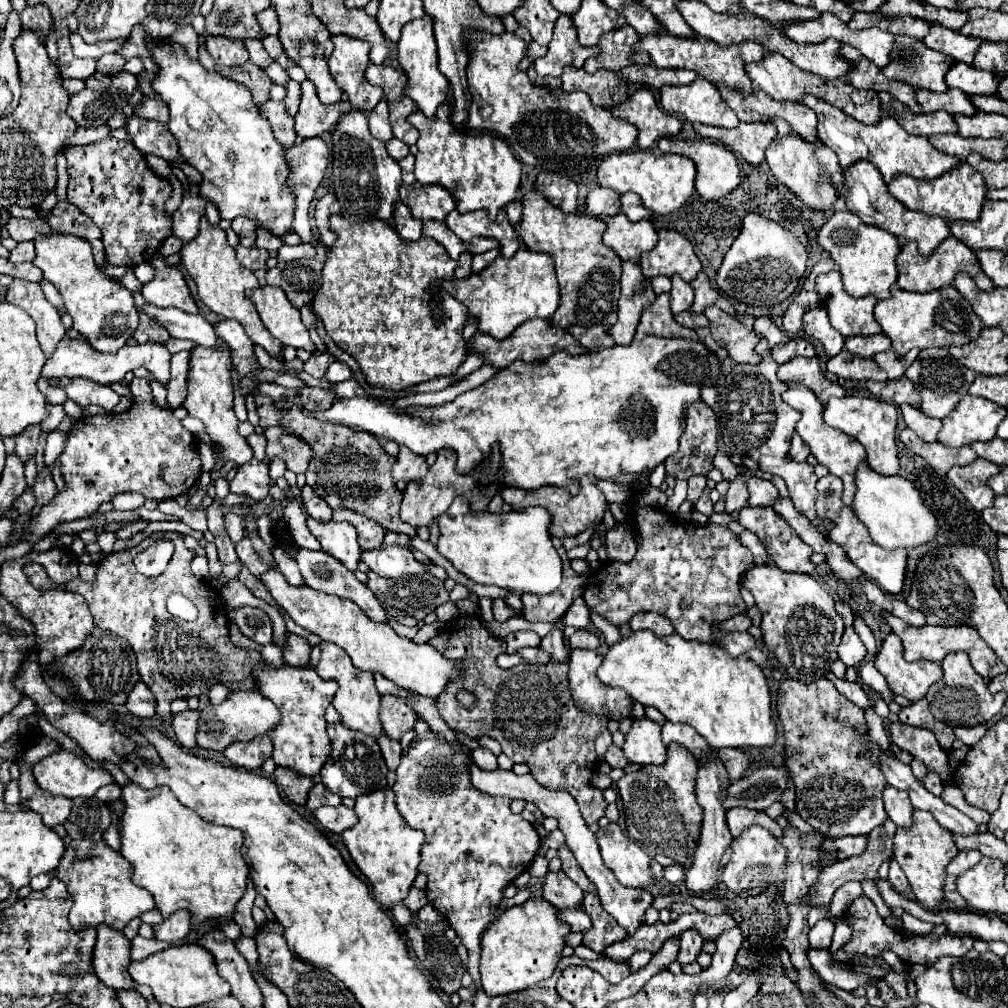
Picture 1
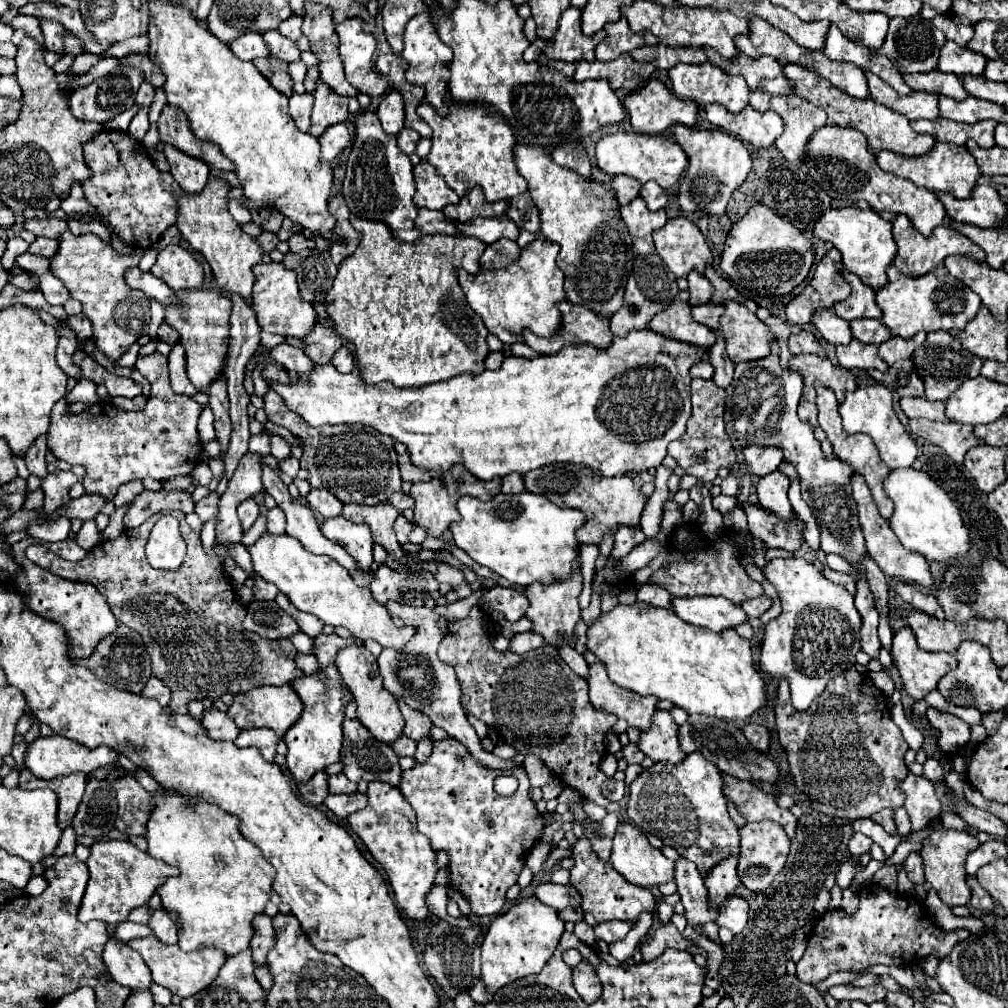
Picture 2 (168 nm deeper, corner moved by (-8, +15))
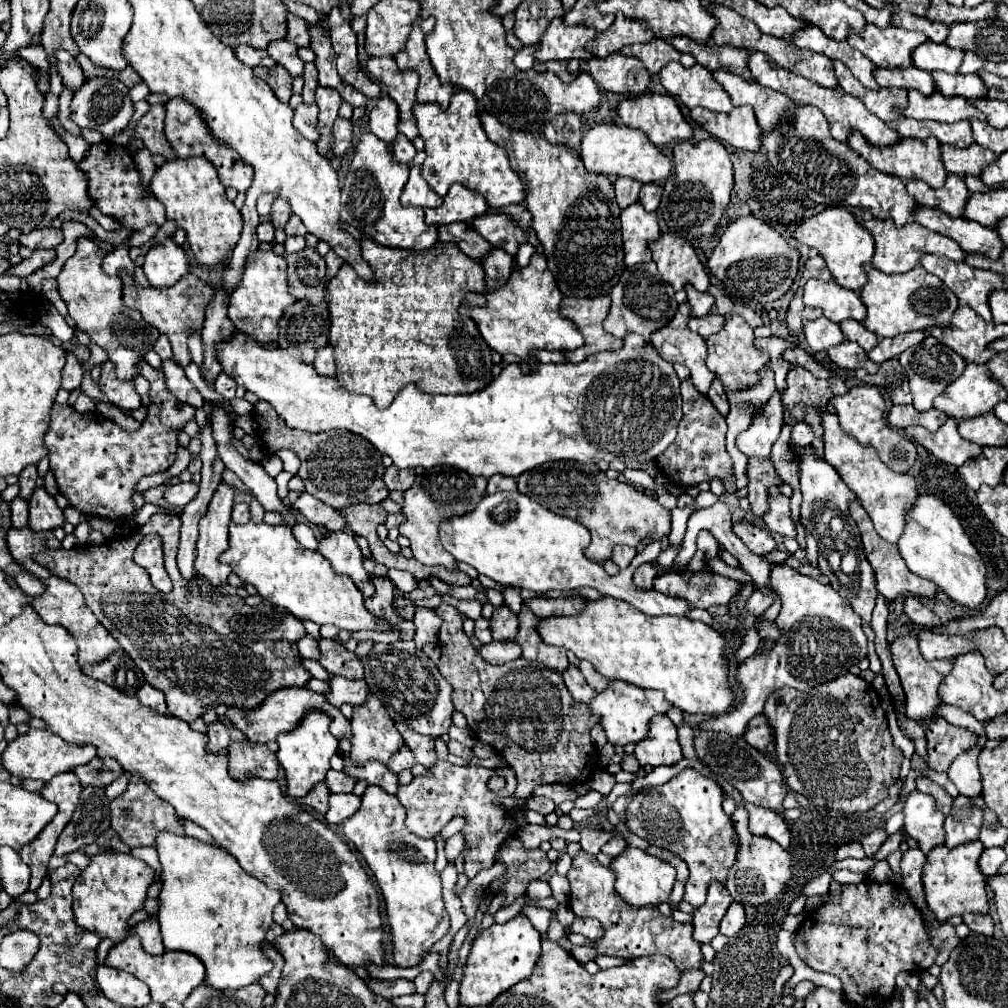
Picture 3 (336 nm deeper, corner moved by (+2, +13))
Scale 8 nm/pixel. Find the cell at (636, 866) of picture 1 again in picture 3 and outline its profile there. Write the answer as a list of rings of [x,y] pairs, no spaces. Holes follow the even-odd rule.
[[[627,845],[617,857],[613,857],[609,869],[615,873],[617,881],[615,881],[615,889],[617,893],[635,907],[643,907],[643,905],[659,905],[665,903],[669,899],[669,893],[673,889],[675,883],[675,869],[667,863],[663,863],[661,859]]]

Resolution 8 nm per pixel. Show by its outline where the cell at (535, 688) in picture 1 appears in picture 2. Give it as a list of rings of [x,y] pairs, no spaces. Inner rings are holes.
[[[473,607],[465,619],[449,623],[449,631],[439,645],[441,661],[449,663],[461,681],[463,709],[469,715],[475,715],[477,719],[481,719],[485,725],[493,727],[503,737],[503,741],[511,745],[515,751],[525,755],[535,753],[551,769],[551,773],[557,775],[567,787],[573,787],[585,799],[595,801],[601,807],[607,807],[609,801],[601,795],[601,785],[607,777],[599,769],[599,763],[605,755],[605,743],[603,743],[605,735],[615,725],[617,717],[593,709],[587,697],[587,681],[577,677],[577,673],[573,673],[565,665],[565,661],[561,661],[557,649],[553,649],[551,645],[543,645],[525,655],[515,655],[509,651],[499,653],[493,649],[489,635],[483,633],[481,623],[483,623],[483,613],[479,607]]]

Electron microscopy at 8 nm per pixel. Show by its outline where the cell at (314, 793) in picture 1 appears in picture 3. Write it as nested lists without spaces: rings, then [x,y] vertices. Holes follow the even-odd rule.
[[[329,771],[325,777],[325,785],[331,793],[351,793],[357,779],[345,775],[343,771]]]

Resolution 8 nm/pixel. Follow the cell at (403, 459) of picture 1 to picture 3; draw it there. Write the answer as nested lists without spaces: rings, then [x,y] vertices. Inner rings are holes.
[[[391,465],[391,467],[387,467],[383,481],[389,491],[407,491],[415,483],[415,471],[413,469],[399,469],[399,467]]]

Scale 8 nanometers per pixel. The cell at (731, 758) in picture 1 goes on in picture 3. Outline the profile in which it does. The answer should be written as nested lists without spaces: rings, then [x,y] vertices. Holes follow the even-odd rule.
[[[765,715],[753,717],[753,719],[749,721],[749,727],[747,727],[747,731],[745,731],[743,737],[745,737],[745,741],[747,741],[751,747],[755,747],[755,749],[759,749],[759,751],[765,751],[765,747],[767,747],[769,741],[771,741],[771,727],[769,727]]]

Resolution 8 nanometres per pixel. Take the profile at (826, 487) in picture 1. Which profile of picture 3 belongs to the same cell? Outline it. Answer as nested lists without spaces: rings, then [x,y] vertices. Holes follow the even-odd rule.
[[[855,499],[851,501],[849,505],[849,511],[851,511],[851,517],[855,519],[859,531],[861,531],[861,539],[863,539],[863,547],[865,547],[865,555],[873,567],[873,573],[875,573],[875,585],[877,585],[877,591],[885,597],[885,599],[895,599],[899,595],[917,595],[917,597],[933,597],[937,587],[935,583],[931,583],[929,579],[923,579],[921,575],[915,575],[907,569],[907,565],[903,563],[899,551],[897,551],[897,545],[893,543],[887,543],[883,537],[879,537],[873,529],[873,523],[867,515],[867,511],[863,511],[861,503]]]

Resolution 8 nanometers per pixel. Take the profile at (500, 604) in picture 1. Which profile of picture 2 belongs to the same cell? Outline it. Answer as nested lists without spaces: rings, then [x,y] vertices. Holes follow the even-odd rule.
[[[493,587],[491,591],[483,593],[479,605],[483,609],[493,609],[503,613],[503,617],[507,621],[519,621],[521,617],[525,617],[525,609],[529,605],[527,597],[515,589],[509,587]]]

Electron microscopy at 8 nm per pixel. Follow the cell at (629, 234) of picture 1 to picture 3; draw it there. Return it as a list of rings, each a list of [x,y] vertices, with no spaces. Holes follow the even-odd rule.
[[[639,203],[621,211],[621,231],[623,231],[623,249],[625,265],[637,265],[651,261],[651,251],[647,243],[661,235],[657,213],[647,213]]]

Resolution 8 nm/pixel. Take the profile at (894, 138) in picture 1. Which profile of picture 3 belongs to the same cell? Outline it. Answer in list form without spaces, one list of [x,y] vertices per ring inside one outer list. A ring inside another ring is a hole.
[[[759,51],[749,55],[749,69],[759,85],[771,87],[773,91],[789,95],[797,105],[813,105],[813,107],[821,109],[831,125],[831,135],[841,143],[849,143],[849,137],[853,135],[853,131],[859,131],[867,139],[867,143],[871,143],[873,147],[881,147],[881,149],[893,147],[899,141],[899,135],[895,131],[891,131],[891,127],[887,127],[887,123],[883,123],[877,115],[871,115],[871,111],[867,111],[863,107],[863,103],[859,103],[859,99],[855,99],[853,95],[847,95],[845,91],[819,87],[817,83],[811,83],[811,79],[805,79],[801,75],[795,75],[795,73],[775,65],[765,53],[759,53]]]

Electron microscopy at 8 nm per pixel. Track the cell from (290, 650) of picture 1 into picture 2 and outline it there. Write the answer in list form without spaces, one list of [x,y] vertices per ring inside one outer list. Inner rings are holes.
[[[335,633],[331,635],[321,635],[317,637],[315,641],[315,657],[319,661],[321,667],[327,667],[327,665],[333,665],[335,663],[335,657],[341,649],[345,647],[351,647],[351,645],[363,645],[361,639],[357,637],[349,637],[349,639],[341,639],[337,637]]]

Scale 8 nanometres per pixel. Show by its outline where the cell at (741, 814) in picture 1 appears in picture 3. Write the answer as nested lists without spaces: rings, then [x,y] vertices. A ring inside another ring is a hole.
[[[741,801],[741,805],[747,809],[749,813],[749,831],[753,835],[767,835],[771,839],[775,839],[781,847],[789,847],[789,839],[791,839],[791,831],[789,825],[785,823],[785,819],[765,807]]]

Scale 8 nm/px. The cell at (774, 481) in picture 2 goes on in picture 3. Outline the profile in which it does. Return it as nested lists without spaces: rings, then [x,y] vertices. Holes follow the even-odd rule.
[[[771,487],[771,491],[767,493],[767,503],[769,503],[769,511],[761,517],[767,529],[779,535],[795,537],[797,533],[795,533],[795,525],[789,513],[789,497],[781,495],[779,487]]]

